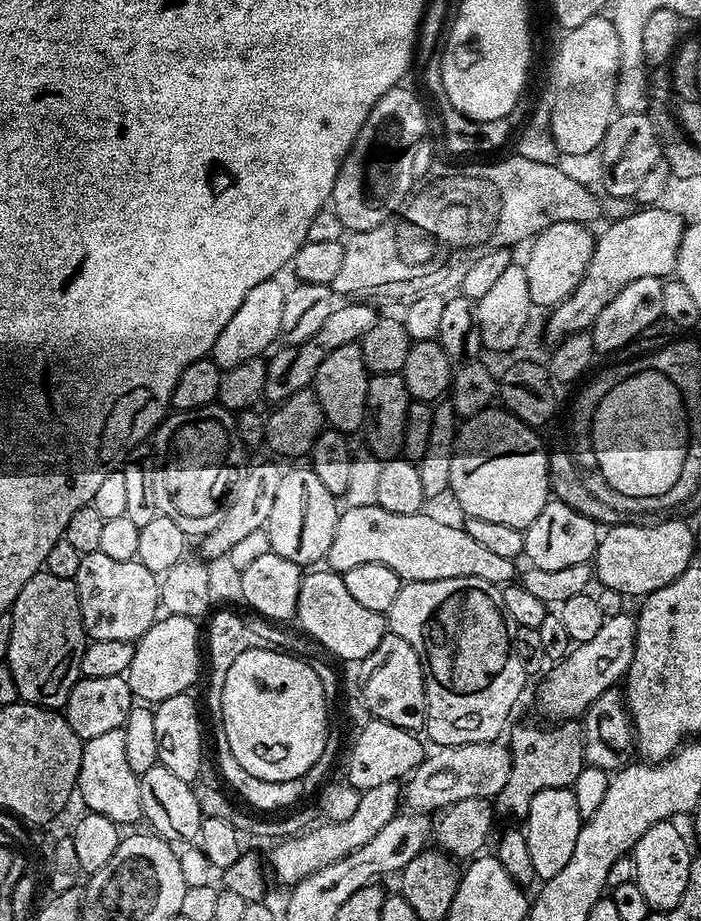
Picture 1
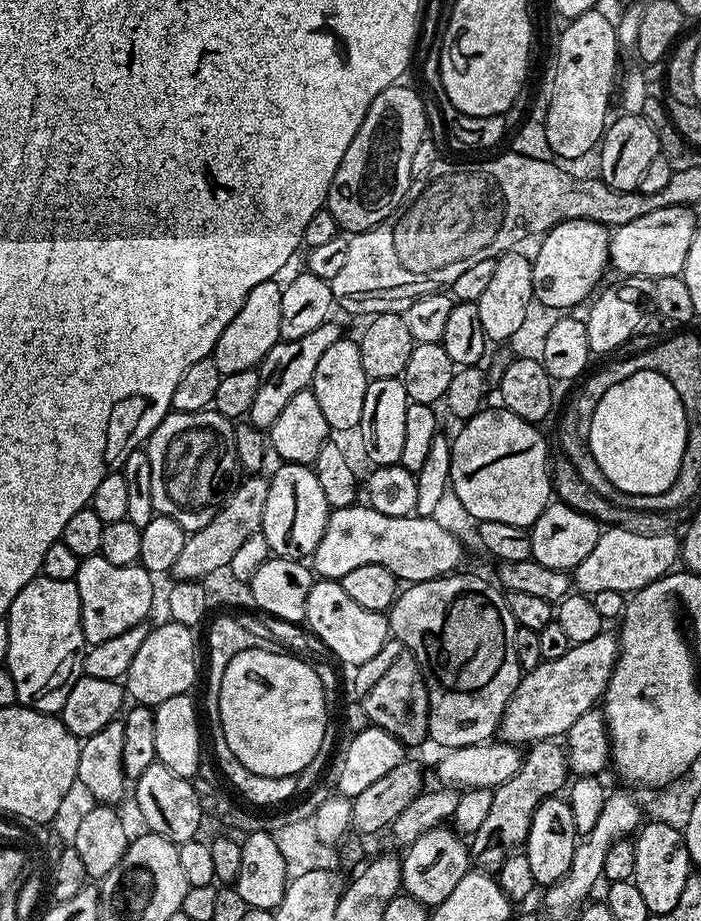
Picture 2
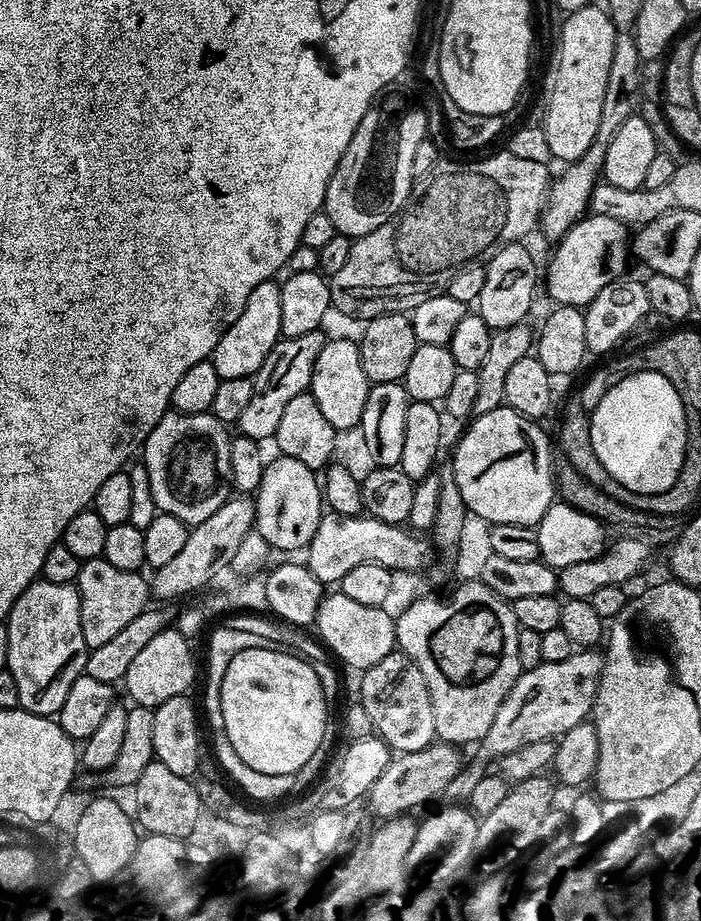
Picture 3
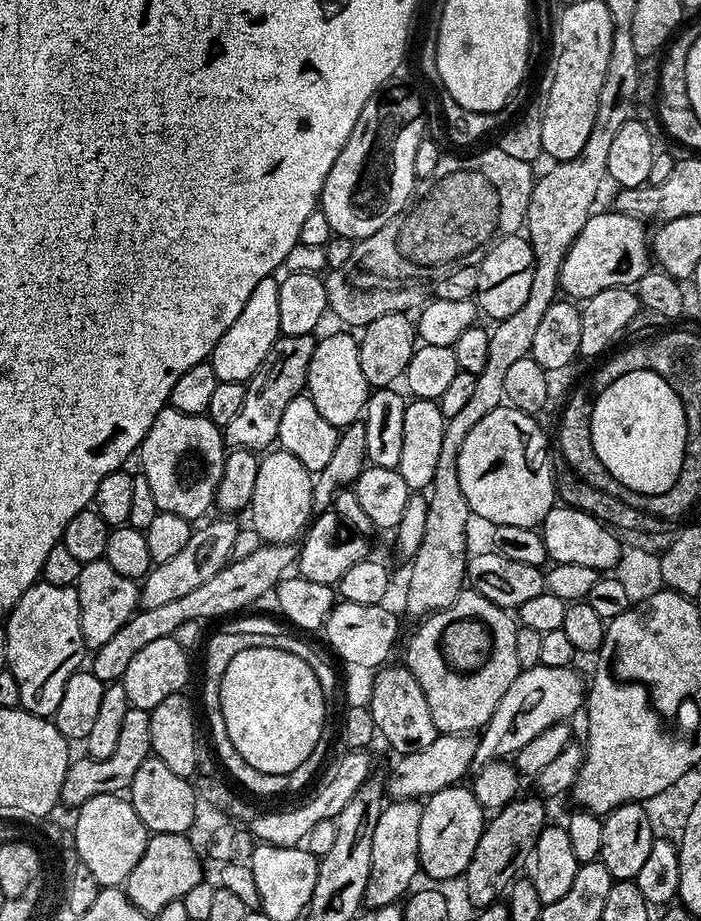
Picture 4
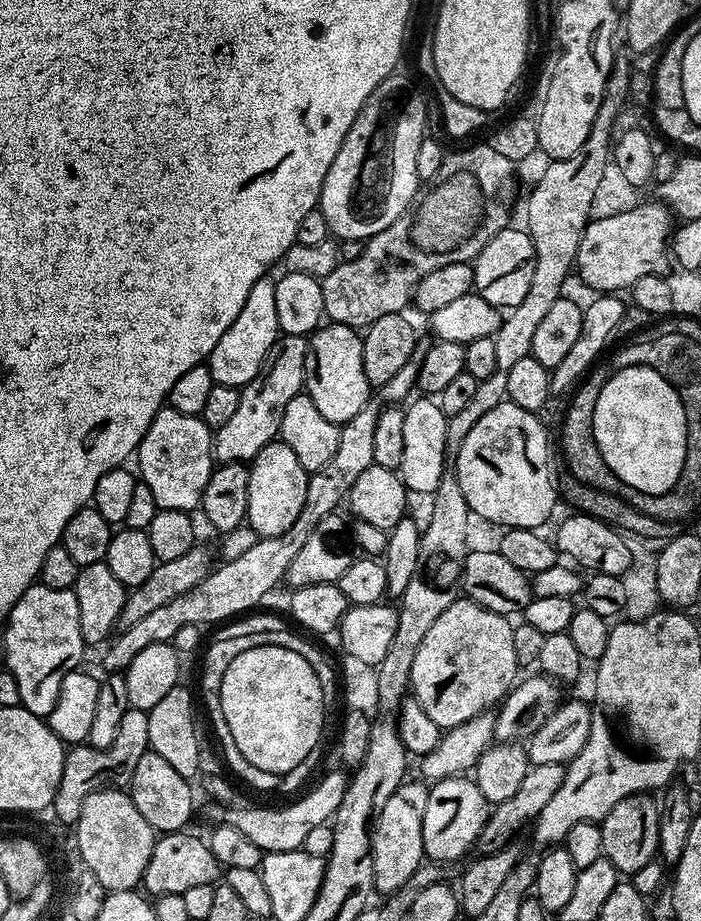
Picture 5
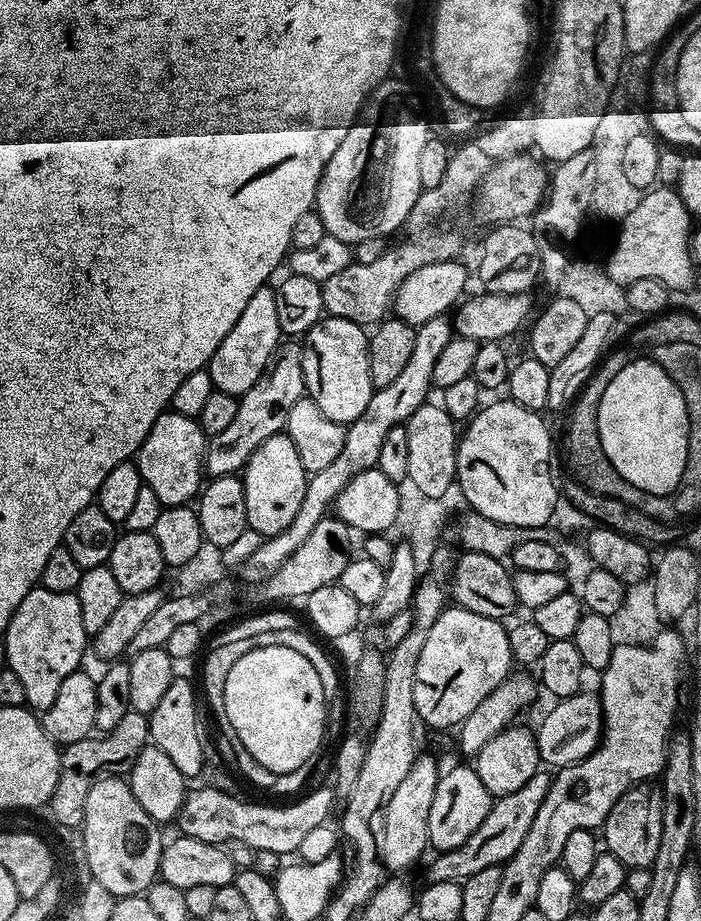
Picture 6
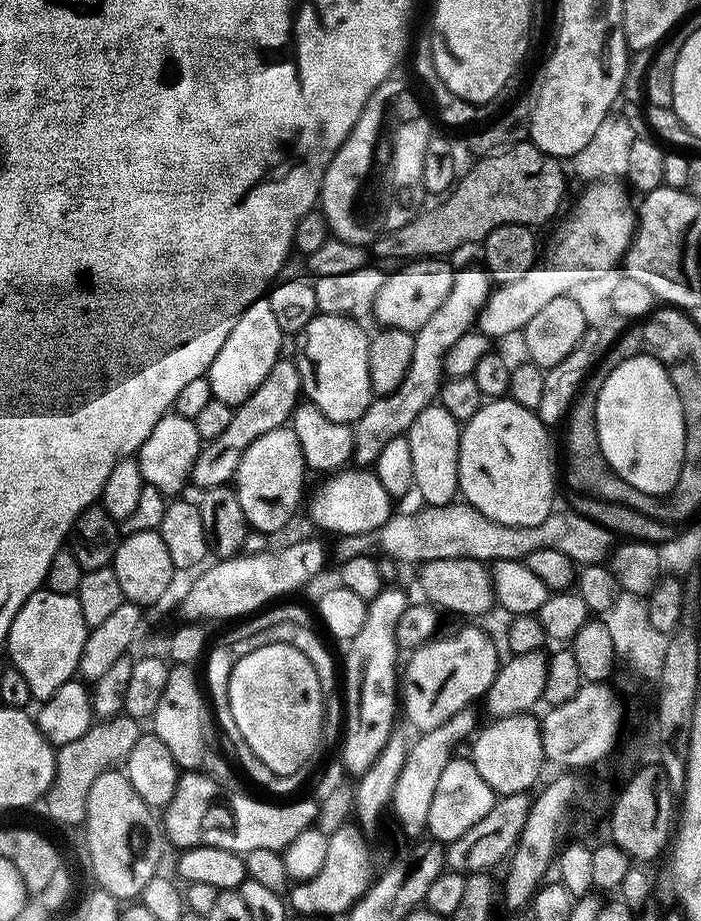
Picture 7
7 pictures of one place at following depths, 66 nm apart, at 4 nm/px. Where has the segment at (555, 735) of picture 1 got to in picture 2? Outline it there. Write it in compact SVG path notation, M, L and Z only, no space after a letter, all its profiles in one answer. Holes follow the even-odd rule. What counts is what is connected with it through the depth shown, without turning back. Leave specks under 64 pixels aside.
M555 739L533 743L523 753L518 774L514 774L510 782L502 782L493 791L486 819L471 837L471 855L473 857L484 856L486 863L499 866L528 839L534 810L538 810L543 800L549 800L551 796L563 793L569 780L568 753L565 745Z

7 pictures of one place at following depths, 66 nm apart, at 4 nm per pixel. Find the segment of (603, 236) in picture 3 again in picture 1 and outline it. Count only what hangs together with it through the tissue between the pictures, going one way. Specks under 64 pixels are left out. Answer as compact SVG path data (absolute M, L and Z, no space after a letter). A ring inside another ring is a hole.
M558 222L537 232L531 241L528 261L523 261L526 270L526 286L530 286L530 298L537 309L551 310L571 294L582 282L586 266L594 254L594 232L591 227L574 222Z

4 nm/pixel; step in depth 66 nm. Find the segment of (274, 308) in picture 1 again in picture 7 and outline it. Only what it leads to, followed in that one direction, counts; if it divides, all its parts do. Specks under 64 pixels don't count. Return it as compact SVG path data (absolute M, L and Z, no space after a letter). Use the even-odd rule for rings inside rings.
M266 298L254 301L238 318L238 322L234 322L230 338L222 342L222 350L218 350L214 362L207 370L213 397L233 406L250 398L250 394L254 394L254 390L258 390L258 386L266 382L270 366L274 366L274 362L281 359L280 343L283 340L286 340L286 334L274 319L270 302Z

